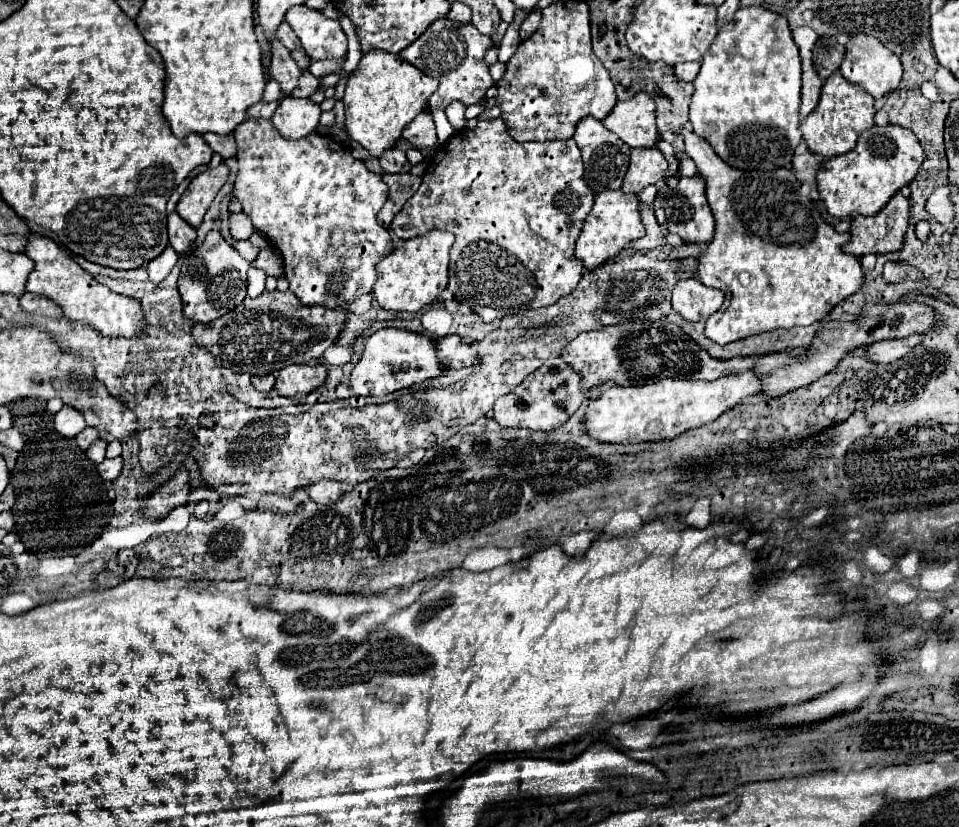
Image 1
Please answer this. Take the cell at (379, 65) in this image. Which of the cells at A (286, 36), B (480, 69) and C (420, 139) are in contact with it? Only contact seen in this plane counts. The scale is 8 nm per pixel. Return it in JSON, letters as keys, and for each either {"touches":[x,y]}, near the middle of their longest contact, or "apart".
{"A":"apart","B":{"touches":[423,73]},"C":{"touches":[411,121]}}

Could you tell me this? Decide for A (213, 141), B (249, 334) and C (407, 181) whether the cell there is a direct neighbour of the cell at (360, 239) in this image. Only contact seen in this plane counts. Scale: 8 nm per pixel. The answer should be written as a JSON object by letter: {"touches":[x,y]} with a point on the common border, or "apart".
{"A":{"touches":[235,143]},"B":{"touches":[314,305]},"C":{"touches":[383,204]}}

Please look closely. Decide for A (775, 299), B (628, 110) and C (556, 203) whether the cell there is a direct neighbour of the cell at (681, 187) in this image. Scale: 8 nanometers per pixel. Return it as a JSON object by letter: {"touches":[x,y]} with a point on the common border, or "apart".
{"A":{"touches":[709,206]},"B":"apart","C":"apart"}

